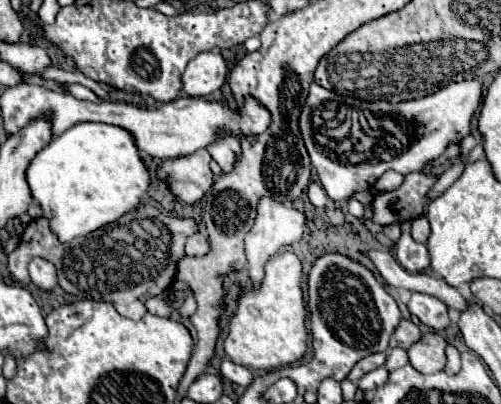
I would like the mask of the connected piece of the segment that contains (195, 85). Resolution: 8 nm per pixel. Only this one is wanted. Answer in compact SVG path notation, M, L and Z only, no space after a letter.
M201 52L183 74L183 92L197 98L215 96L229 74L227 60L219 52Z

